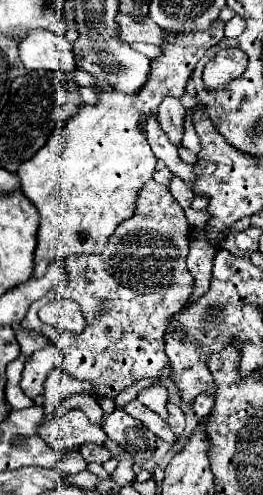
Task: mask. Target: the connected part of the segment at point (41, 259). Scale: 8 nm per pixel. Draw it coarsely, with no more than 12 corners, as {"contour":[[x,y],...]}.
{"contour":[[168,34],[148,84],[100,92],[20,164],[34,272],[100,254],[156,156],[140,118],[224,38]]}

